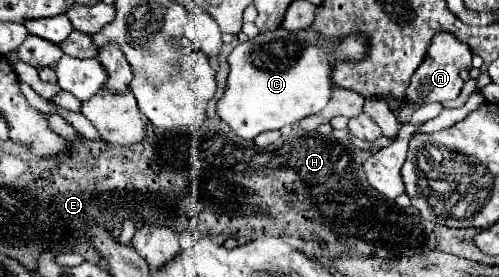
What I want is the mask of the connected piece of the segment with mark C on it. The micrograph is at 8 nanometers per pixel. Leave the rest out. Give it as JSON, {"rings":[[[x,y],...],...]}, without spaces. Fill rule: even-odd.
{"rings":[[[278,29],[260,37],[262,41],[244,41],[230,53],[226,91],[216,105],[216,115],[242,139],[254,139],[264,131],[294,125],[324,109],[330,99],[330,55],[320,49],[312,31]]]}

